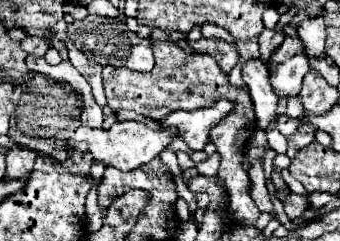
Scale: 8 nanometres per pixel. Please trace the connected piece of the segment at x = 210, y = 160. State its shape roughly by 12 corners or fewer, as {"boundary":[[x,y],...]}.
{"boundary":[[218,153],[196,165],[200,175],[216,176],[220,166]]}

